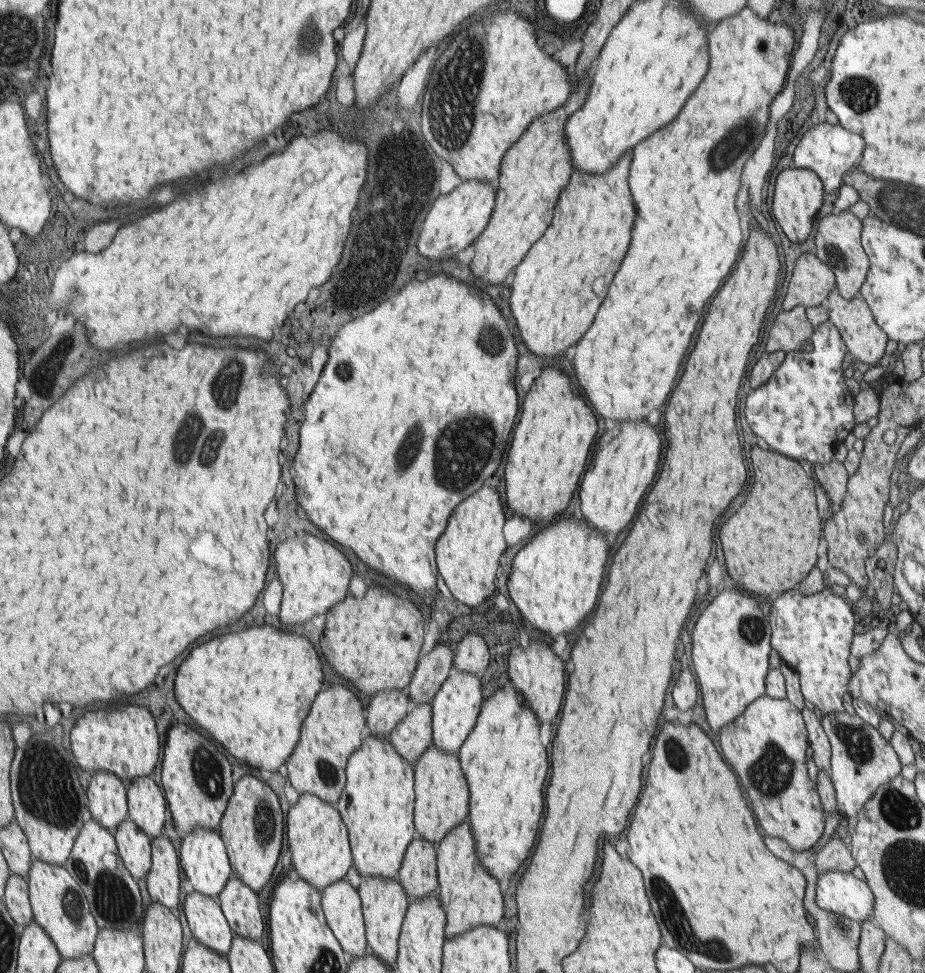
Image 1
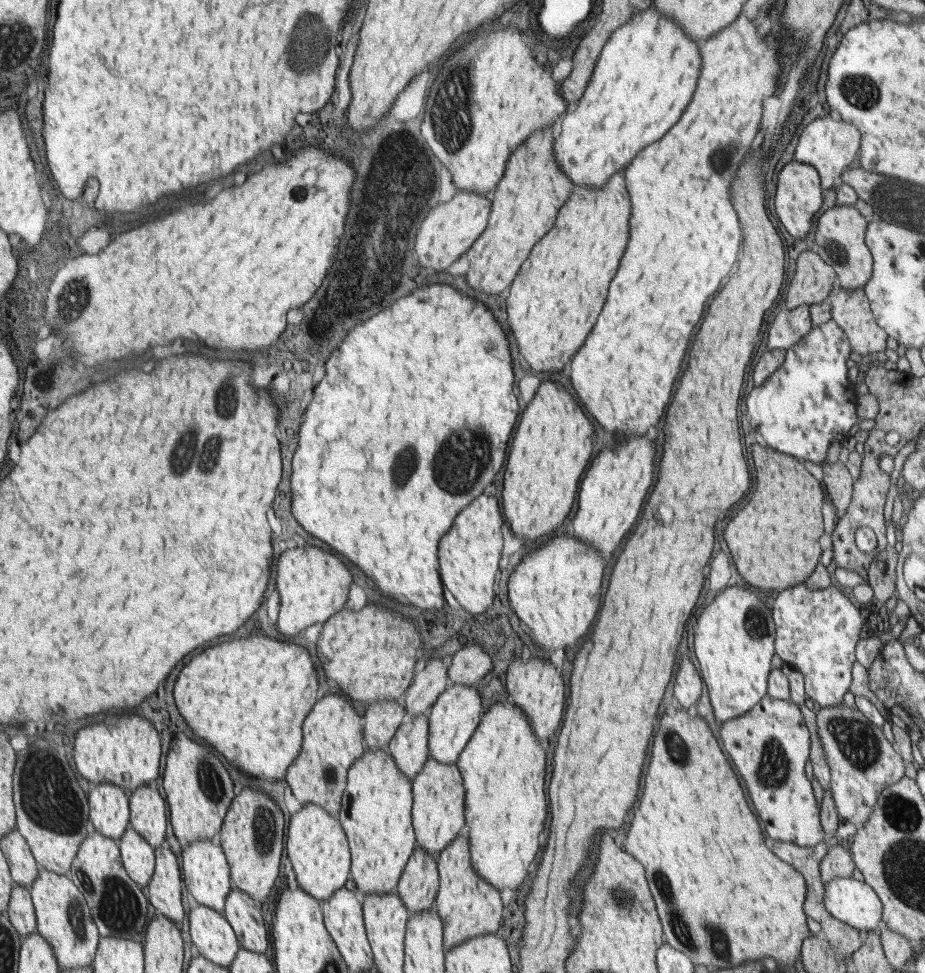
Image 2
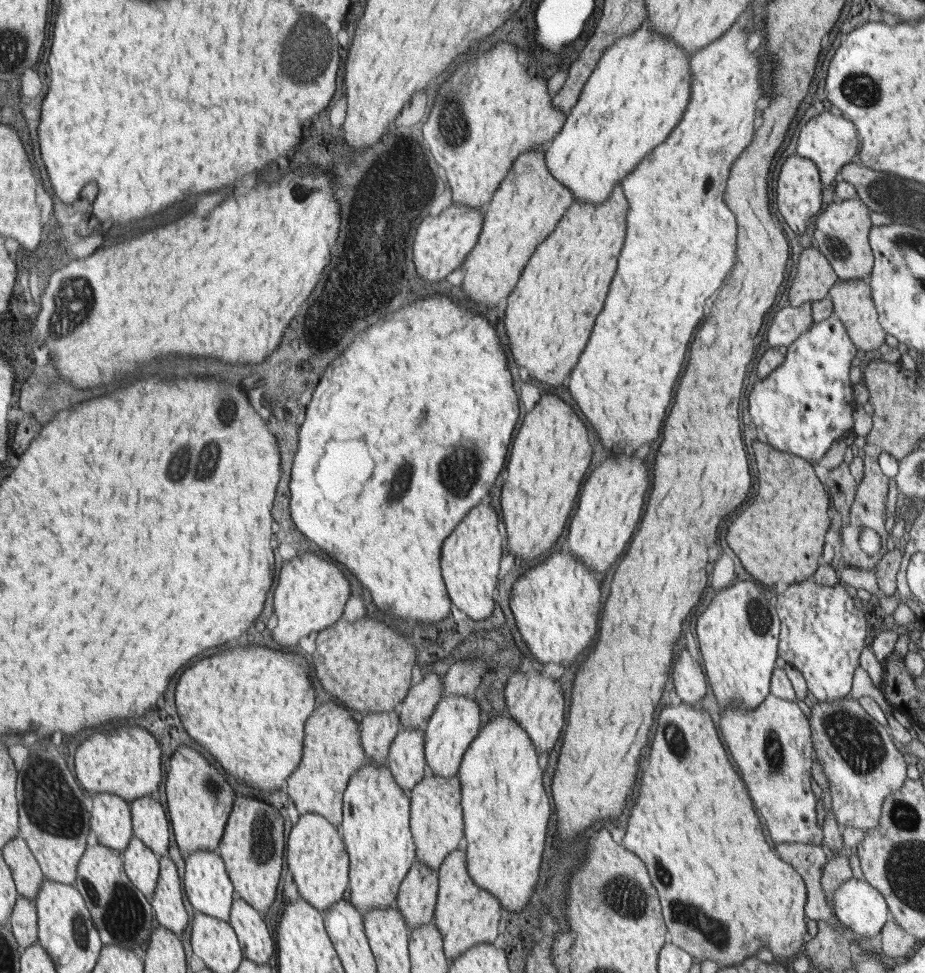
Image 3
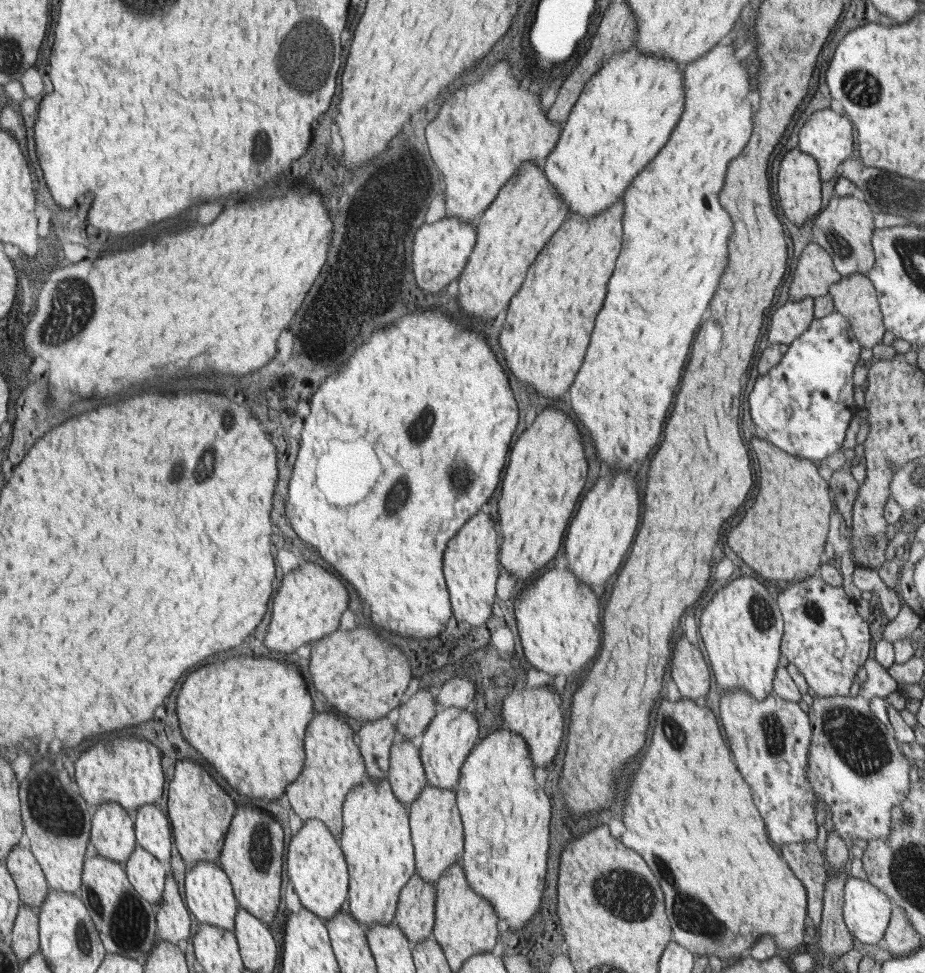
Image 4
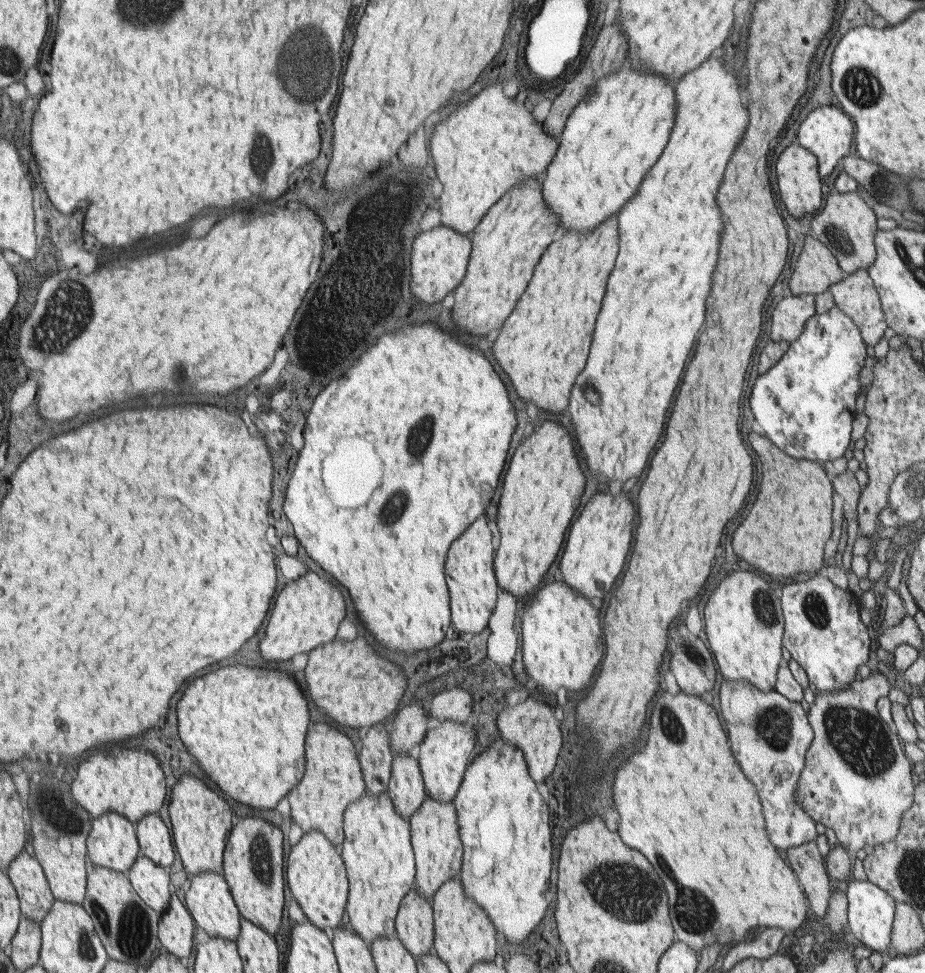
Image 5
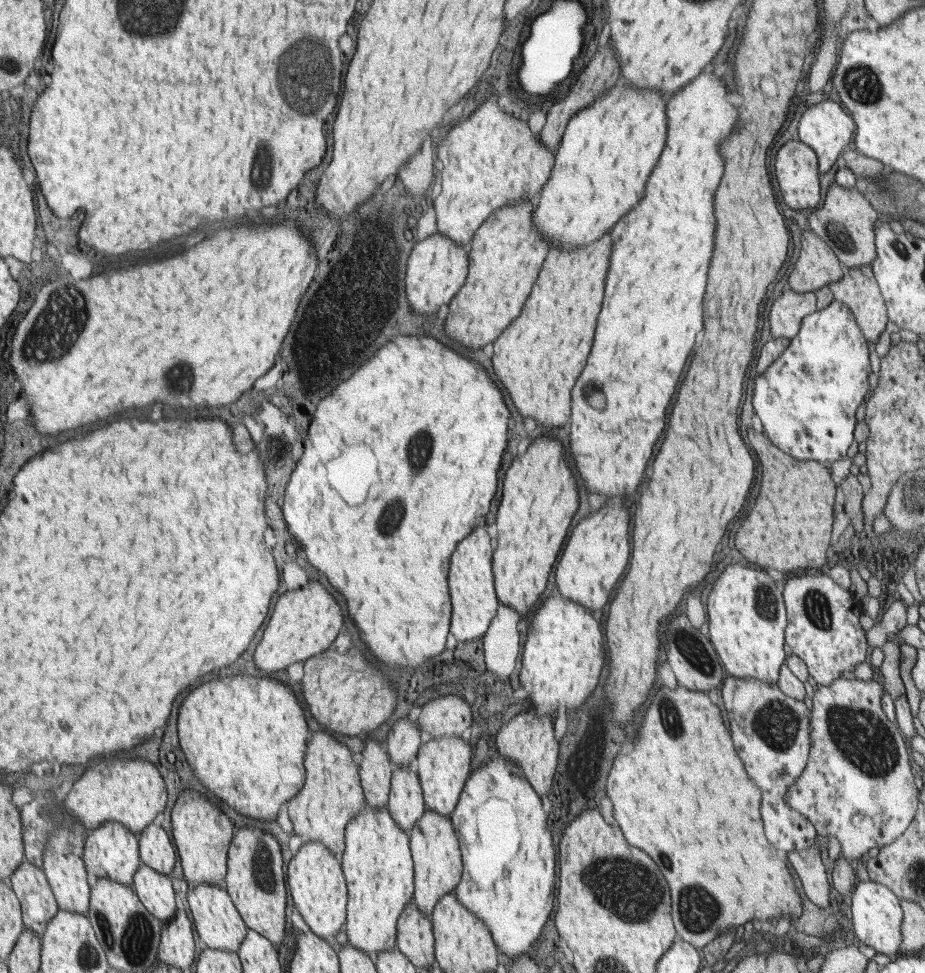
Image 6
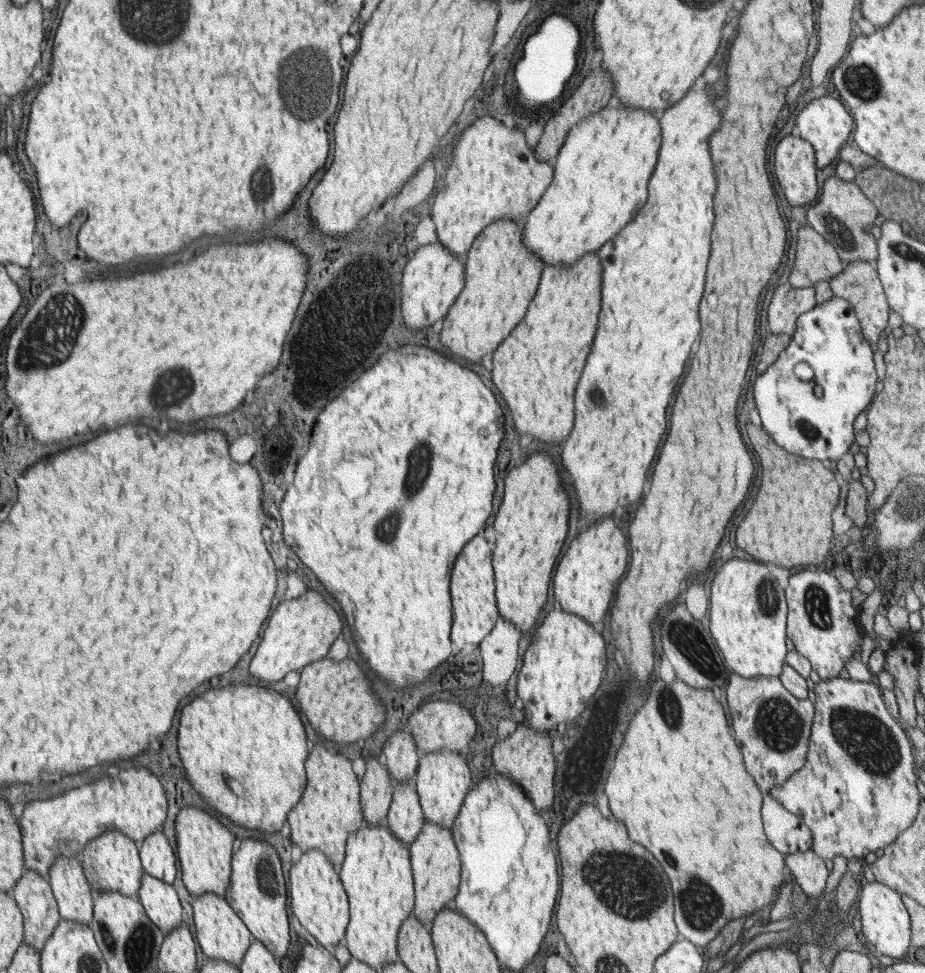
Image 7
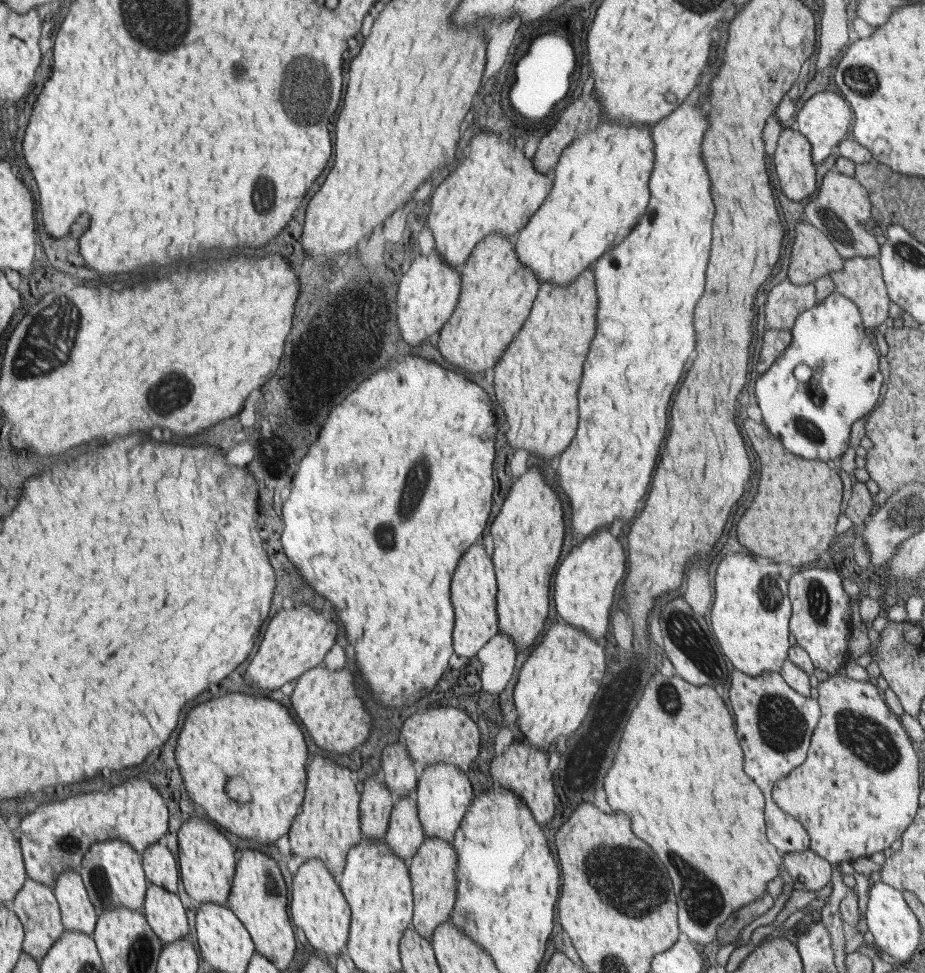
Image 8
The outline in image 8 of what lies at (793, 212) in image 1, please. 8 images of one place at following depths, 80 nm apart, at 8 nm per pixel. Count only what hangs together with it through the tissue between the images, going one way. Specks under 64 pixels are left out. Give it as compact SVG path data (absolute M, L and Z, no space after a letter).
M781 130L774 153L774 168L782 192L794 201L816 190L816 170L810 141L798 130Z

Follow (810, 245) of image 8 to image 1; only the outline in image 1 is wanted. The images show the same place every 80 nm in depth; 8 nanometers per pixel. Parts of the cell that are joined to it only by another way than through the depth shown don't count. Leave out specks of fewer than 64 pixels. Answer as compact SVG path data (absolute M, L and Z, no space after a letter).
M812 253L800 254L802 256L793 264L793 274L782 302L784 311L800 305L806 308L821 305L837 288L834 271L828 265Z

